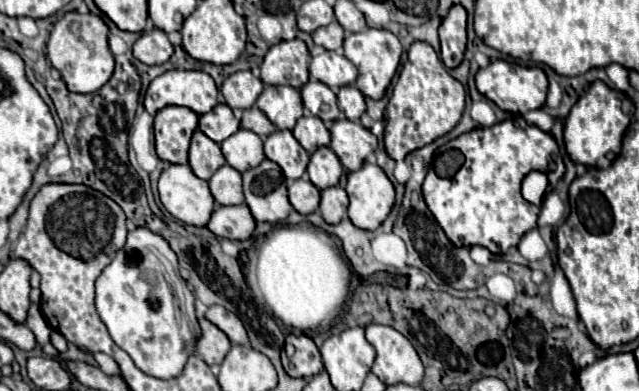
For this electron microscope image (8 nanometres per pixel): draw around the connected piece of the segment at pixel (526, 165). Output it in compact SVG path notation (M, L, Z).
M517 117L517 119L507 119L507 121L503 121L503 123L495 123L493 127L477 127L477 129L473 129L473 131L463 133L463 135L459 135L457 139L453 139L453 141L451 141L451 145L459 147L459 149L455 149L455 151L459 151L459 153L463 155L463 167L461 167L461 169L459 169L451 179L441 179L441 177L437 177L434 169L430 167L423 182L423 198L425 203L427 203L429 211L435 215L435 219L437 219L439 227L443 227L445 235L451 239L451 243L455 243L455 247L475 247L475 245L481 245L481 247L487 247L493 255L505 255L505 253L507 253L507 249L515 247L515 245L519 243L519 239L521 239L527 231L531 231L531 229L535 229L535 227L537 227L539 207L537 207L537 205L527 203L527 201L521 197L521 181L523 181L523 177L525 177L527 173L531 173L531 171L540 171L547 174L549 169L554 169L556 176L561 174L562 178L566 169L563 158L560 157L559 147L557 147L555 139L553 139L549 133L541 131L539 127L527 125L527 123L525 123L525 119L521 119L521 117Z

